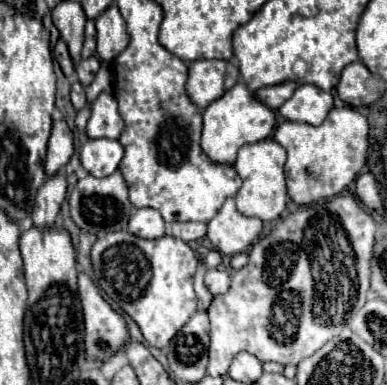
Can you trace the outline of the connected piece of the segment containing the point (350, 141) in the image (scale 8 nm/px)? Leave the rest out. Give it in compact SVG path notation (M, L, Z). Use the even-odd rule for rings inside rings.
M333 107L329 117L313 127L305 123L285 121L275 129L275 139L287 151L285 179L287 193L297 205L311 205L317 199L329 199L341 193L349 183L355 181L367 157L367 119L351 107Z

